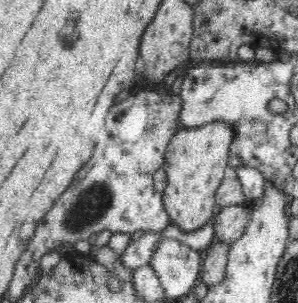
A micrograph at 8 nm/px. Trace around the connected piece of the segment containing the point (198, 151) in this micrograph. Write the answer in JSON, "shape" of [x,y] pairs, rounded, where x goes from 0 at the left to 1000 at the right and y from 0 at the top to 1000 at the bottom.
{"shape":[[[742,403],[701,406],[681,422],[601,429],[554,498],[547,558],[564,604],[544,640],[547,673],[567,723],[624,769],[681,749],[715,716],[721,637],[768,574],[762,525],[782,446],[782,429]]]}

